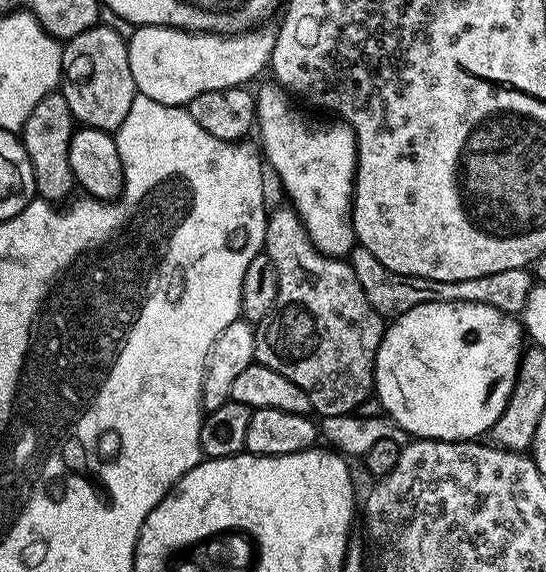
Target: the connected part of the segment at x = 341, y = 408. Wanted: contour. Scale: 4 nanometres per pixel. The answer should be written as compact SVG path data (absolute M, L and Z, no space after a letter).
M284 207L284 209L272 208L268 212L263 249L269 255L269 259L273 259L273 267L277 267L277 299L273 303L267 318L258 322L255 330L255 361L265 367L273 367L273 371L281 371L281 375L285 375L285 379L297 383L297 387L301 387L301 391L305 391L305 395L309 395L312 410L316 414L319 412L318 416L320 418L354 414L359 409L358 405L365 404L367 396L369 398L372 396L375 387L375 360L383 338L384 317L371 306L369 299L365 299L365 291L361 291L361 283L357 283L357 275L353 271L350 260L341 257L330 257L322 253L309 239L301 219L295 214L294 209L290 207Z

